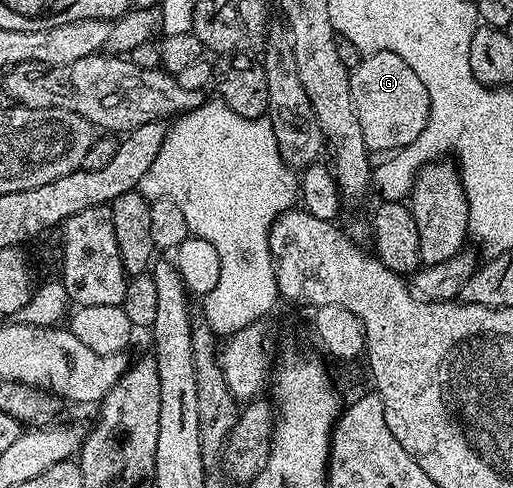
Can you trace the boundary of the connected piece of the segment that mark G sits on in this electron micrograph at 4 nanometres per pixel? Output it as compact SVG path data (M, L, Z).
M378 51L364 55L363 60L349 72L352 105L368 152L400 151L409 145L409 141L417 141L417 137L421 137L421 129L425 129L431 112L429 93L425 93L425 85L421 85L417 73L413 73L413 69L409 69L409 65L405 65L397 53Z

